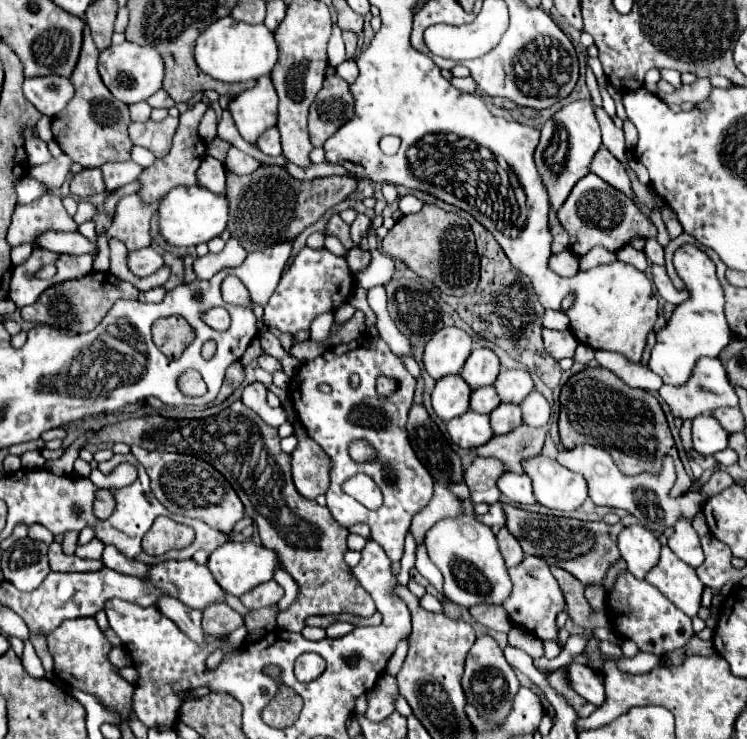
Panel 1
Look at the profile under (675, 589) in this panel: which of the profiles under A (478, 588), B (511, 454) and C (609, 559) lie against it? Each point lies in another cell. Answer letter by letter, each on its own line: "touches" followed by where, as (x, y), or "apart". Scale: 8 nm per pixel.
A: apart
B: apart
C: apart

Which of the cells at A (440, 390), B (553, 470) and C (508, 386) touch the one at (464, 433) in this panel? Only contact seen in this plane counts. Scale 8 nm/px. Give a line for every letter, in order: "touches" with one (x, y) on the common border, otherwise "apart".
A: touches (458, 416)
B: apart
C: apart

